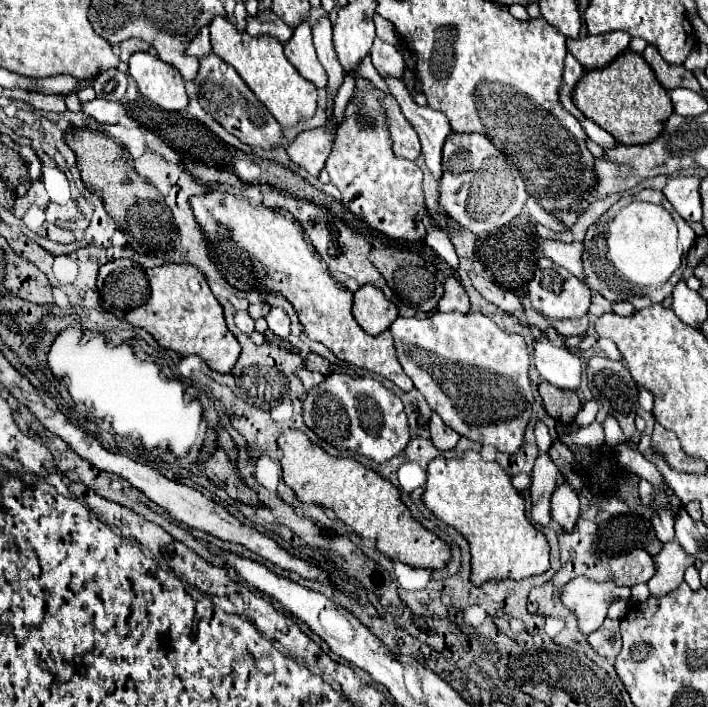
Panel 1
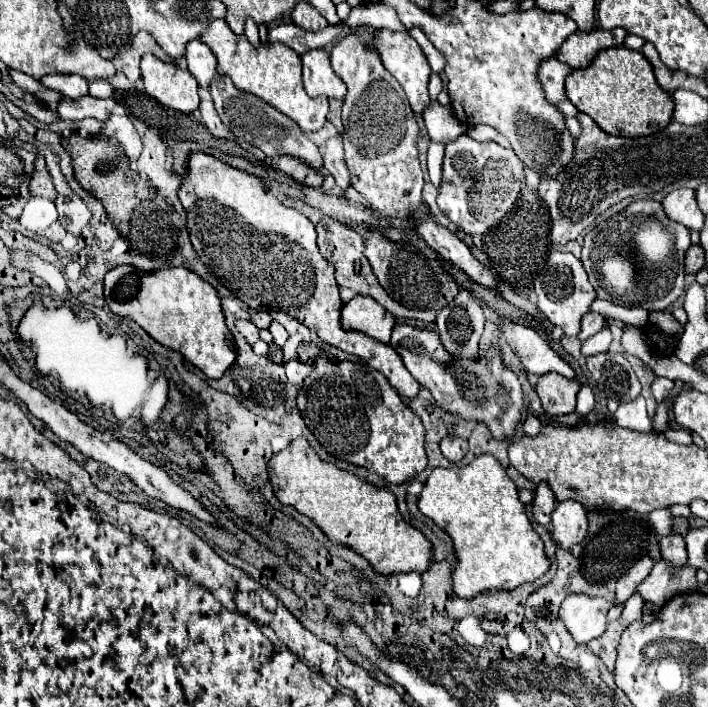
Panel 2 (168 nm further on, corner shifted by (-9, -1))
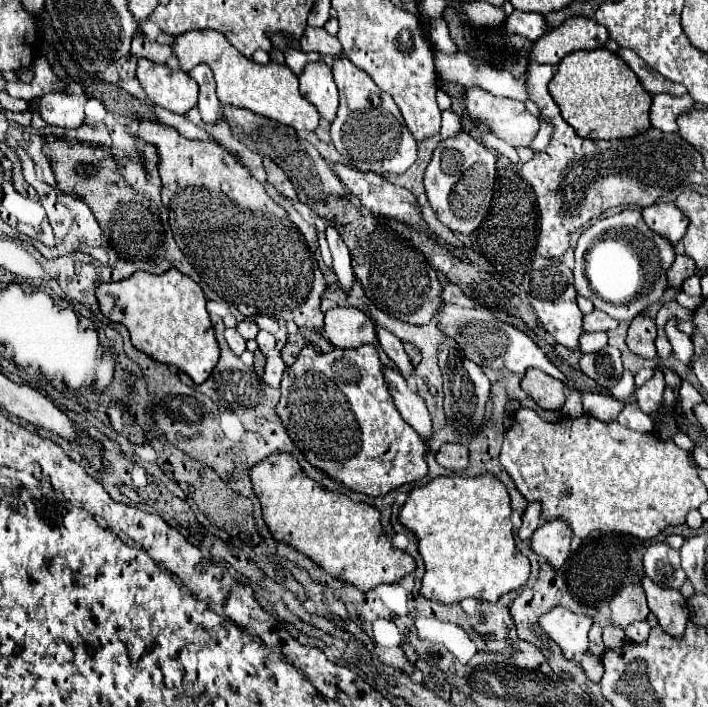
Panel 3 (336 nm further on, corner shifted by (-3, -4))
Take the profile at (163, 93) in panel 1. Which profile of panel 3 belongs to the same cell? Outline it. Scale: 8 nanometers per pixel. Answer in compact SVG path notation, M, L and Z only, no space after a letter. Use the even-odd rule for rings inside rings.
M138 60L136 76L154 104L176 114L186 114L196 106L198 84L182 70L172 70L166 64L158 66L150 60Z

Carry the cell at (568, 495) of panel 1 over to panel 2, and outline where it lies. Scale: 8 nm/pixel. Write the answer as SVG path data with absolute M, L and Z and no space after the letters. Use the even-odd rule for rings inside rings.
M572 499L560 501L552 513L552 527L554 541L564 549L572 549L586 537L588 521L584 505Z

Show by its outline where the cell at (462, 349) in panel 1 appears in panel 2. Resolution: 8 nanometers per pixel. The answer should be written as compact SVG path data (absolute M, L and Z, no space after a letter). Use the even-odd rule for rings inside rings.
M396 325L390 345L398 351L412 377L422 387L430 389L442 409L466 417L466 421L484 423L498 441L512 441L516 437L516 427L522 421L524 393L518 375L504 365L500 347L492 345L476 359L458 359L444 349L436 329L420 329L412 325Z

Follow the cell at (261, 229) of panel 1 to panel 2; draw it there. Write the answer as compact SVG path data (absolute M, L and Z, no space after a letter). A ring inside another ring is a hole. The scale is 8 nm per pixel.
M192 153L188 159L188 177L178 197L188 211L188 231L196 253L208 271L214 267L210 275L220 279L238 299L252 309L278 309L290 313L316 331L322 341L382 371L402 395L418 395L420 385L412 381L412 375L404 369L392 345L384 345L364 333L346 331L340 325L340 309L344 303L334 279L334 265L320 255L312 221L300 211L284 207L260 177L234 169L212 155ZM244 221L252 221L254 227L246 227ZM226 243L238 247L238 255L228 255Z

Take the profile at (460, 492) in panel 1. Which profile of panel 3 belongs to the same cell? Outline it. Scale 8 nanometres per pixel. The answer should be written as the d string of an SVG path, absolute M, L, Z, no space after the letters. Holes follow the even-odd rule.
M492 474L466 478L466 476L440 476L426 486L414 488L400 508L398 520L418 538L418 552L424 560L424 578L420 594L440 604L454 604L464 598L496 602L502 594L518 590L526 584L530 562L514 546L510 522L510 498L500 480Z

